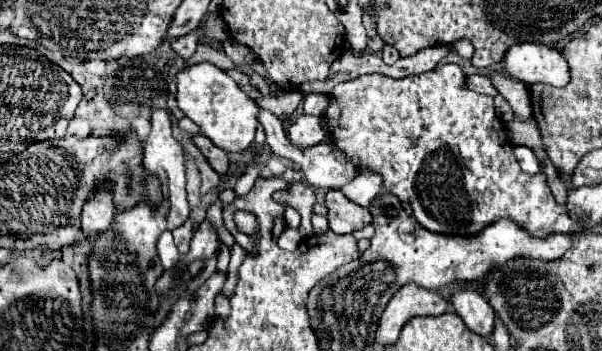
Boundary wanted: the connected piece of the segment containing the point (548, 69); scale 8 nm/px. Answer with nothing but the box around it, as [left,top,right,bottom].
[503,43,569,87]

